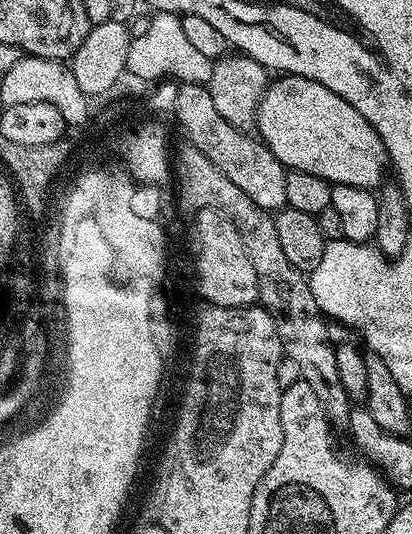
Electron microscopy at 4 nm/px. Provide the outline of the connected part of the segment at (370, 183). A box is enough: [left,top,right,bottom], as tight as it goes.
[256,74,388,189]

